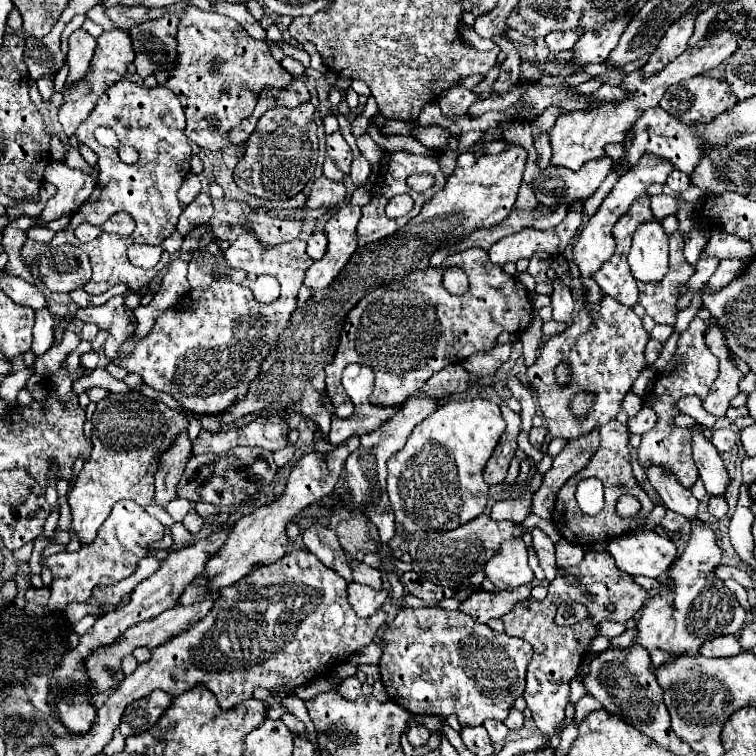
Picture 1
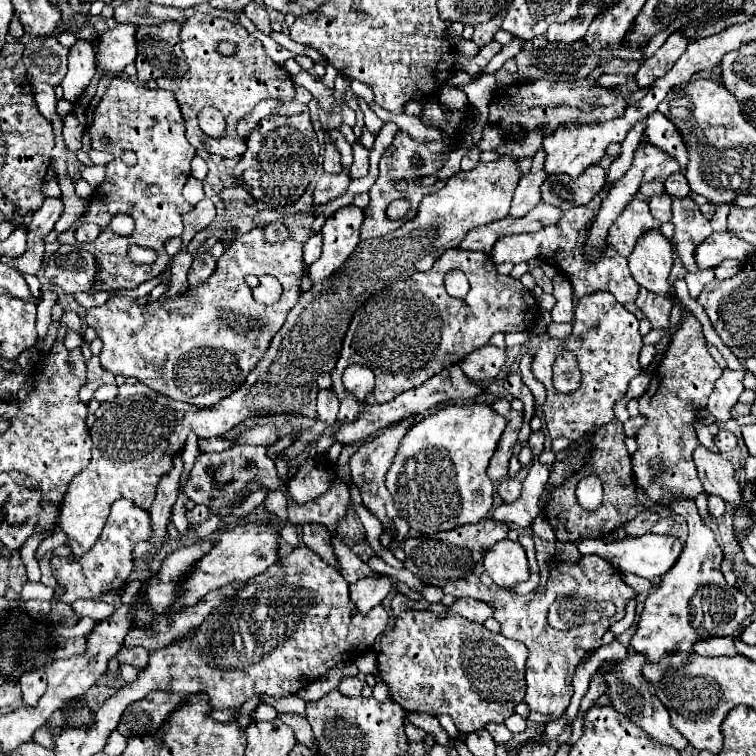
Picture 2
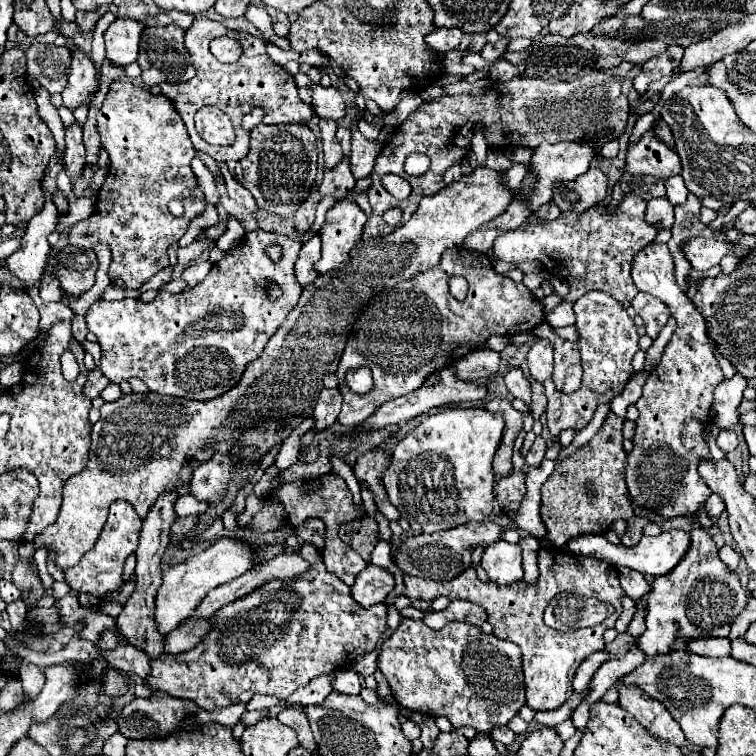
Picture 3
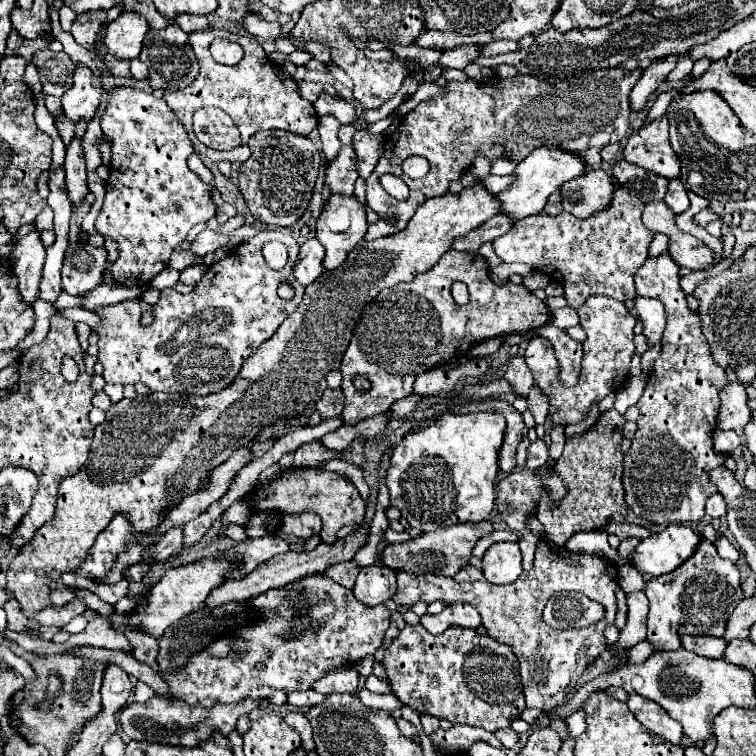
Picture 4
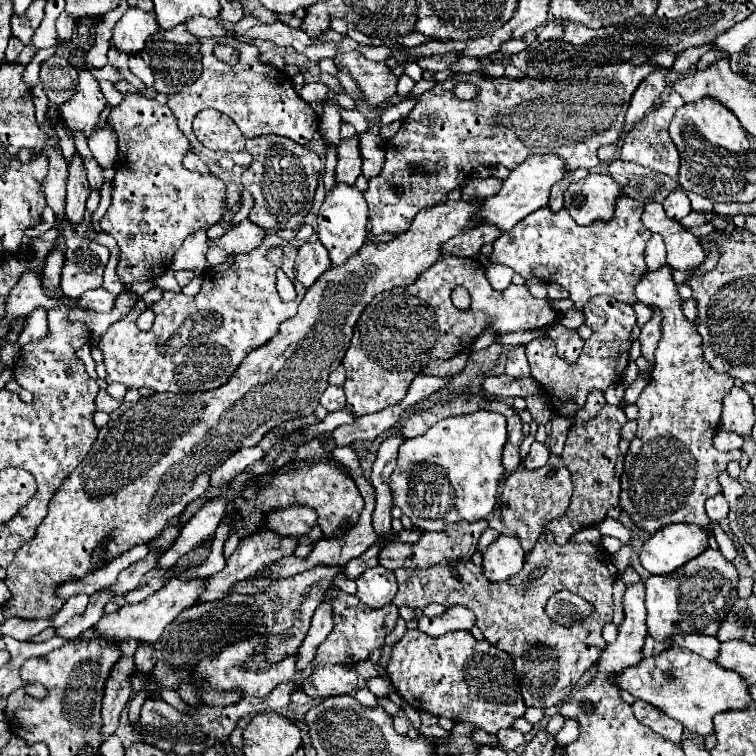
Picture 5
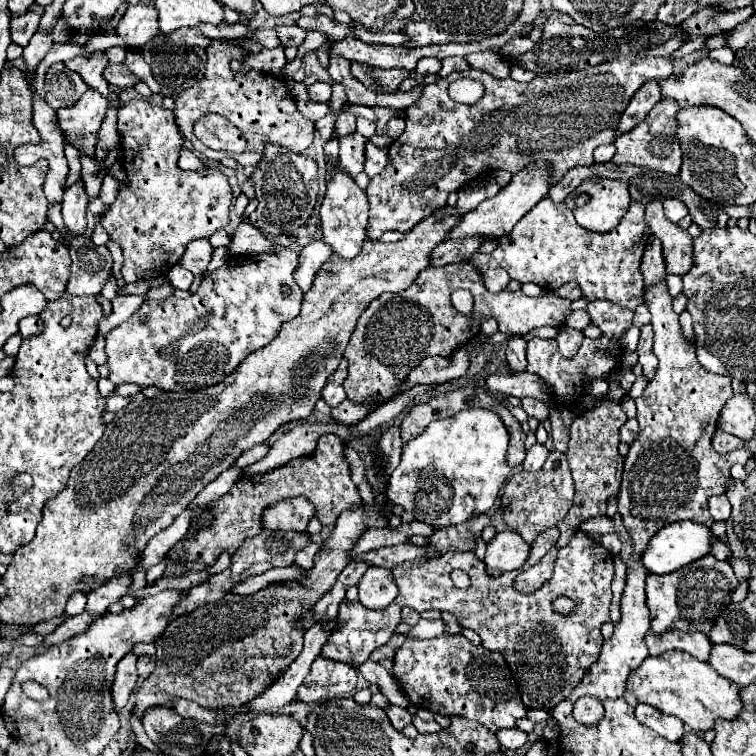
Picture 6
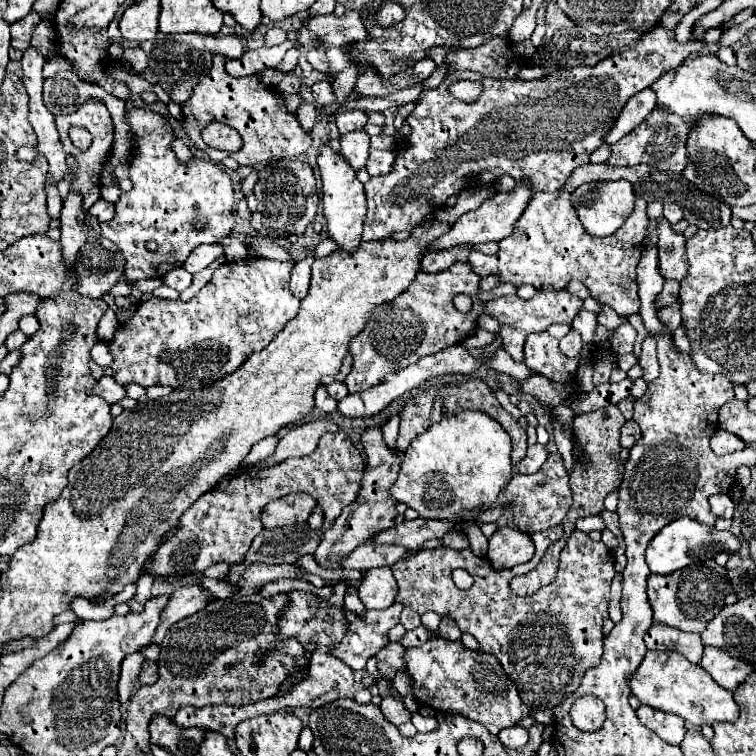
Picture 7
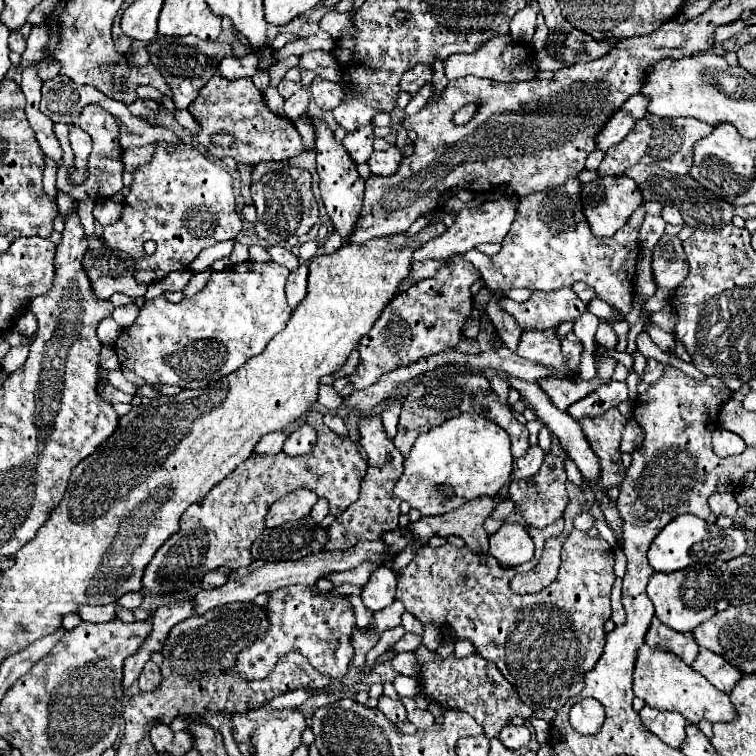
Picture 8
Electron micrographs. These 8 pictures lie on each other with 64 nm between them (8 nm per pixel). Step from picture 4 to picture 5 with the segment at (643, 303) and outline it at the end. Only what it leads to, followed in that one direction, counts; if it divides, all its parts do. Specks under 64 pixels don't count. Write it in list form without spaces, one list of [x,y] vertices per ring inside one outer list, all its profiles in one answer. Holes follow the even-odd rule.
[[[654,310],[652,312],[652,320],[648,324],[642,326],[642,334],[640,334],[640,348],[642,348],[642,356],[650,362],[650,370],[654,366],[654,350],[656,344],[660,340],[660,312]]]

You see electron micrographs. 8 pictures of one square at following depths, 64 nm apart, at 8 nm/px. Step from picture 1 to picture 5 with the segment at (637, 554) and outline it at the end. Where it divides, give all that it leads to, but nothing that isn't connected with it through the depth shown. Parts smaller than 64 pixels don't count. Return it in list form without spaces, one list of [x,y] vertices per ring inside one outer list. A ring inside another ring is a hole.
[[[670,524],[644,542],[640,564],[650,574],[670,574],[708,548],[708,530],[696,524]],[[588,528],[588,530],[580,530],[580,534],[574,534],[572,536],[572,542],[578,542],[578,544],[584,544],[584,542],[590,542],[594,546],[602,546],[602,534],[594,528]]]

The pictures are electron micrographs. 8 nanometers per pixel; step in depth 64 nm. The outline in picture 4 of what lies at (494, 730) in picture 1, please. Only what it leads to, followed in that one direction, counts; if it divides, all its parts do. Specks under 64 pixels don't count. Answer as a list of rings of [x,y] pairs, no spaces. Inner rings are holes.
[[[504,728],[504,730],[496,730],[494,736],[502,742],[504,748],[514,748],[516,742],[520,740],[520,734],[516,734],[512,728]]]

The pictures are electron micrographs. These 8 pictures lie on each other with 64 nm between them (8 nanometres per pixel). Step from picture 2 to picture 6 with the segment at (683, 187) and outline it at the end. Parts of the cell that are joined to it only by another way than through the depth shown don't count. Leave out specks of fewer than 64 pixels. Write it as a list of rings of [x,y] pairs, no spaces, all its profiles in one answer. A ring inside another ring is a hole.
[[[668,198],[666,202],[664,202],[664,214],[666,214],[666,218],[670,220],[670,222],[678,222],[678,220],[682,220],[686,214],[688,214],[688,208],[684,206],[684,202],[680,202],[680,200],[676,200],[676,198]]]

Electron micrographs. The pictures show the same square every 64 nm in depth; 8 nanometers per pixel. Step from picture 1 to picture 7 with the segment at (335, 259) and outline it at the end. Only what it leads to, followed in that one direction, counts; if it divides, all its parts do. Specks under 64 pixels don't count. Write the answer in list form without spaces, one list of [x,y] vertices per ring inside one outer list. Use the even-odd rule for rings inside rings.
[[[324,144],[318,150],[318,168],[322,176],[322,206],[324,206],[324,216],[328,222],[328,234],[330,238],[346,252],[354,252],[360,244],[360,234],[362,234],[362,224],[366,216],[366,196],[364,196],[364,186],[356,178],[356,172],[340,152],[334,152],[328,144]]]

